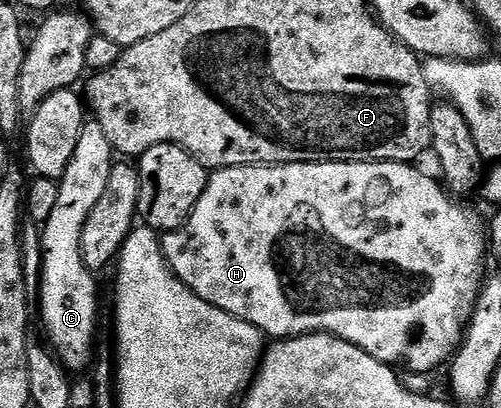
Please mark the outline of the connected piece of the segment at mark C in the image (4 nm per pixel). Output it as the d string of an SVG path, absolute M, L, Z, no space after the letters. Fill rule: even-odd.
M96 120L86 121L83 132L79 132L79 144L75 144L75 156L71 156L67 172L63 172L57 182L59 197L55 209L40 227L43 248L43 268L39 283L41 318L49 333L48 345L70 372L88 371L94 361L93 341L97 338L97 309L101 302L97 299L94 271L89 270L83 260L81 241L87 218L91 216L95 204L99 204L102 199L103 192L107 189L107 180L111 180L114 161L115 151L111 140L107 140L107 135L103 132L103 124Z

